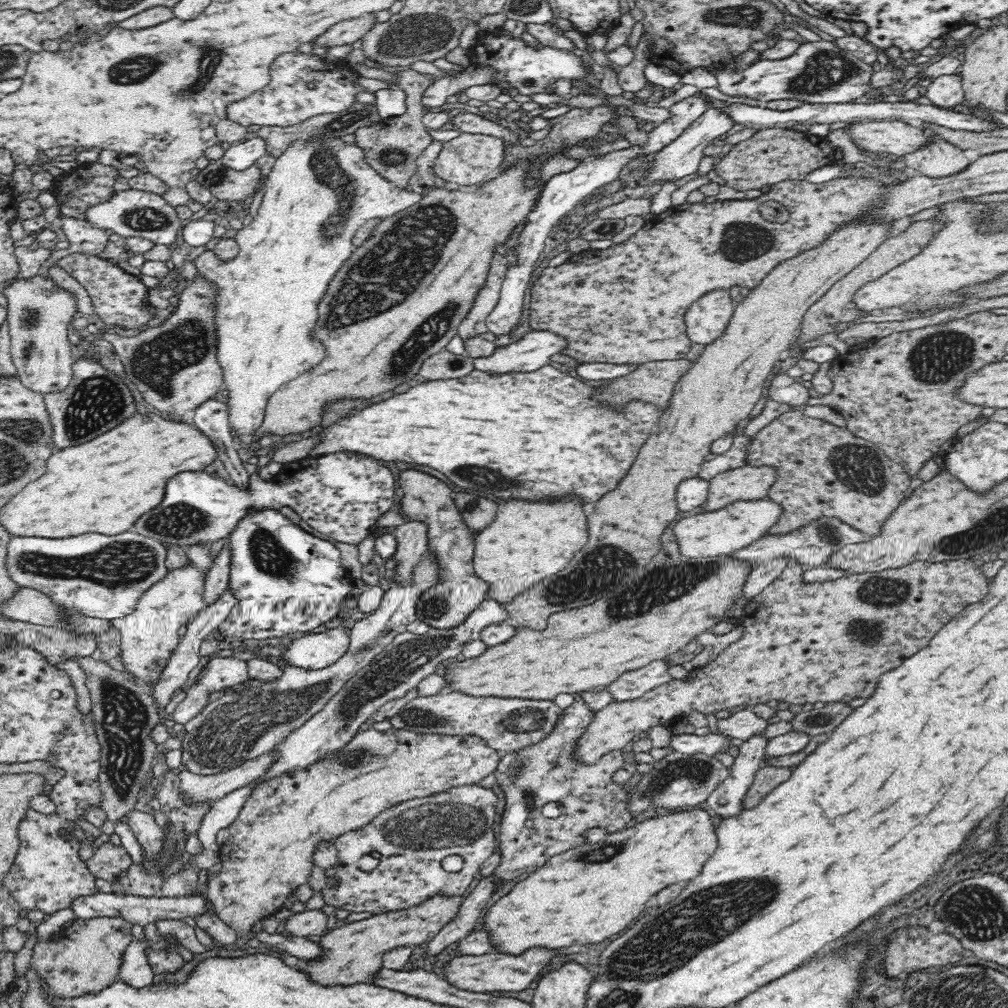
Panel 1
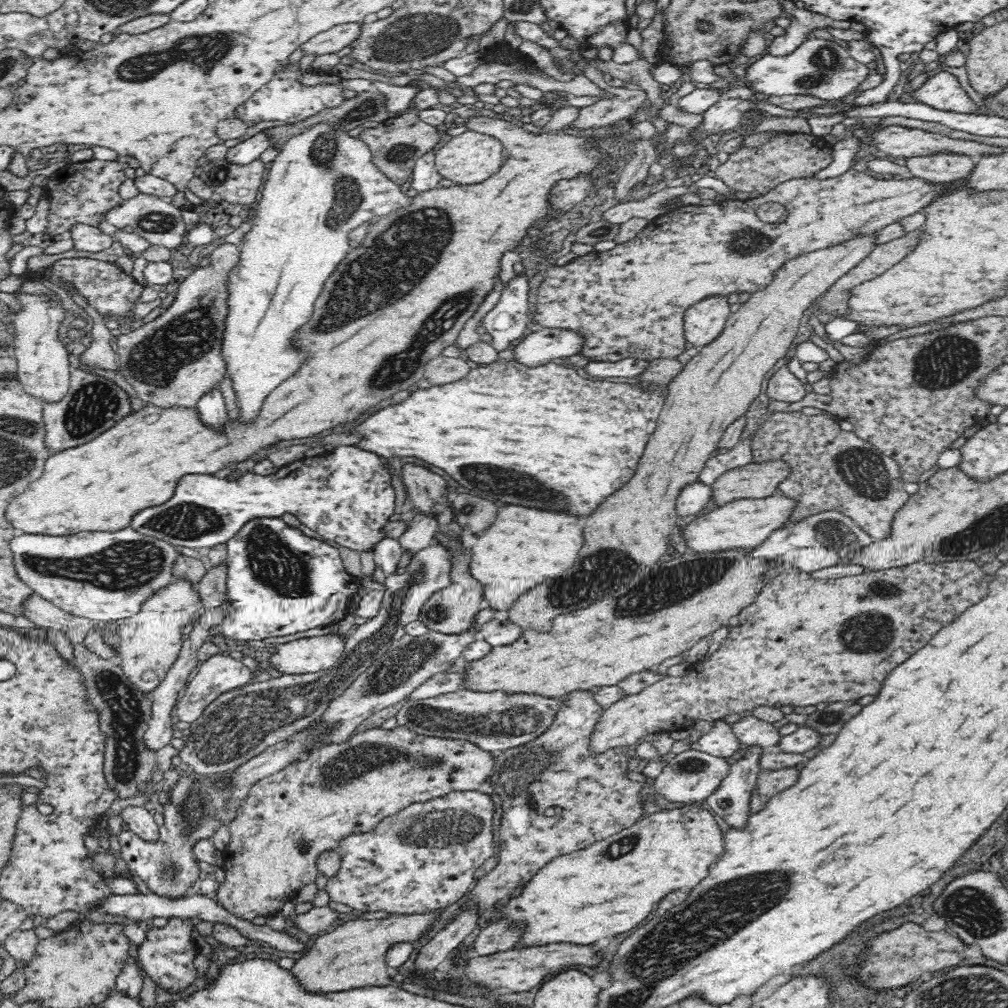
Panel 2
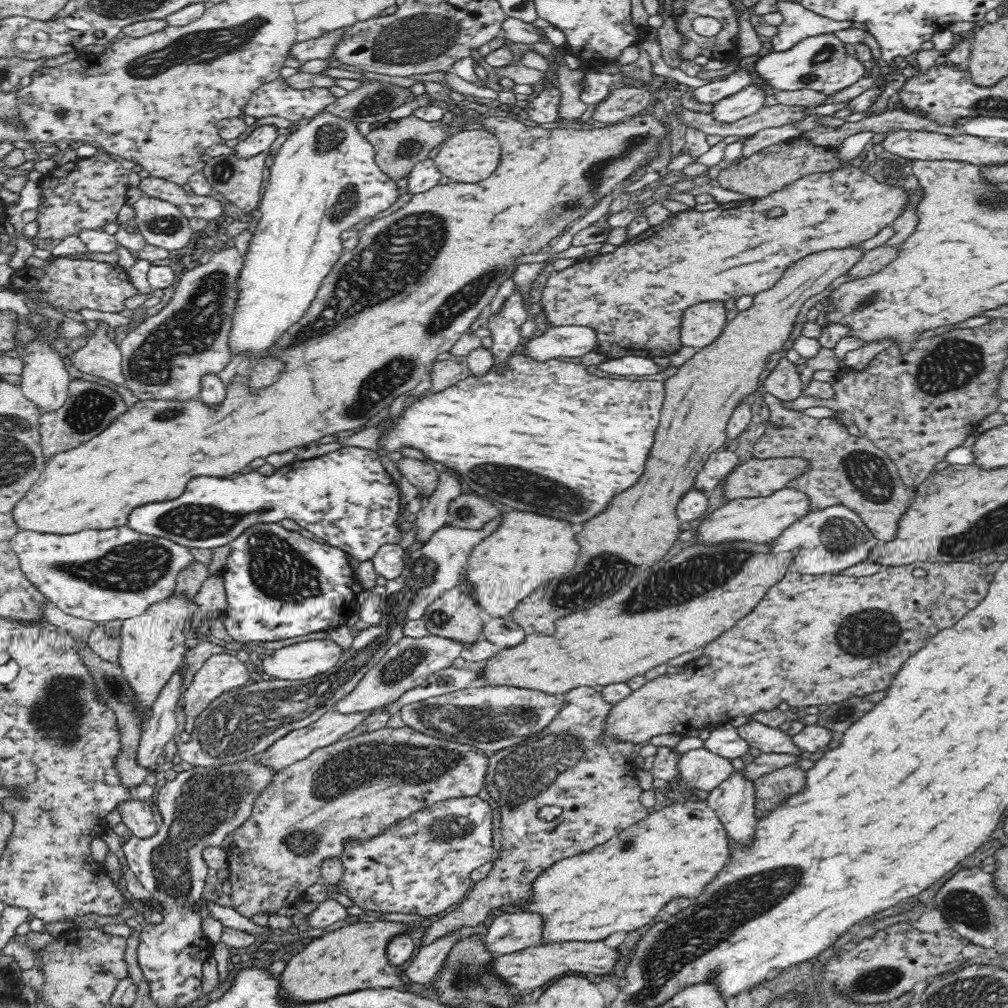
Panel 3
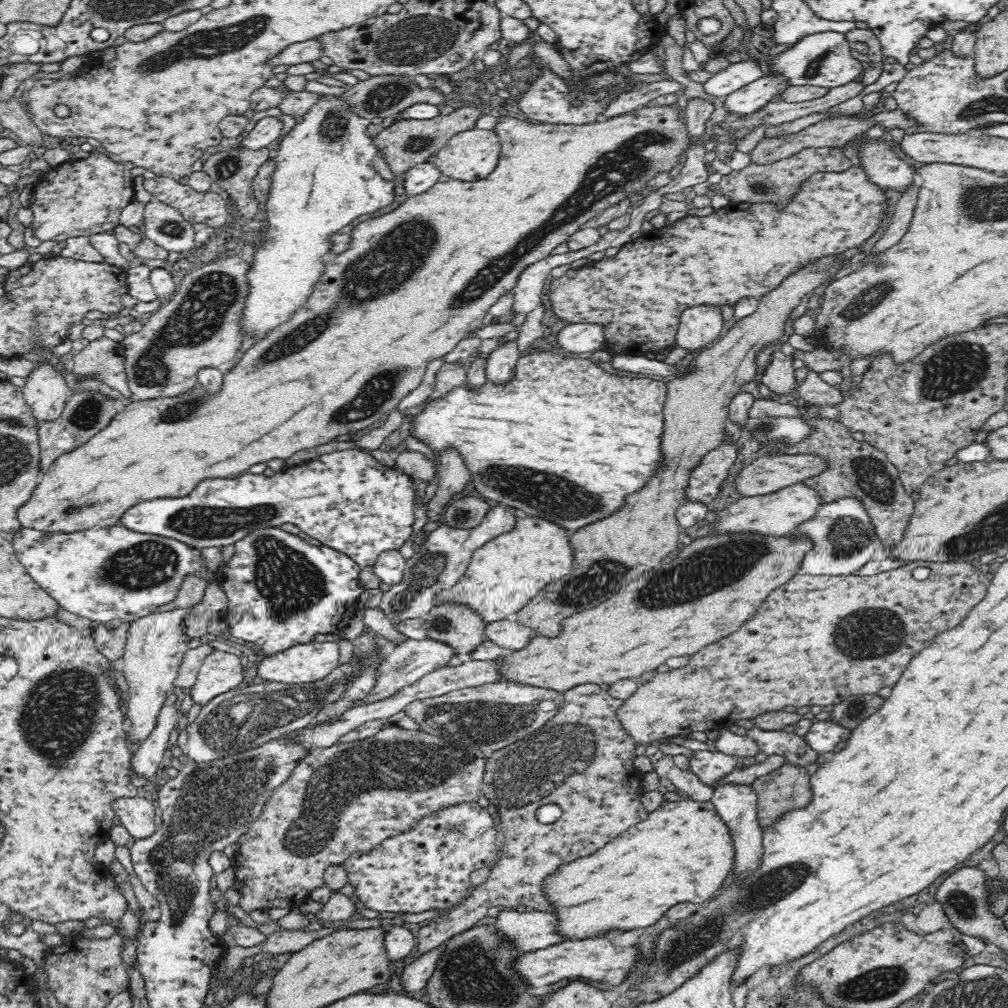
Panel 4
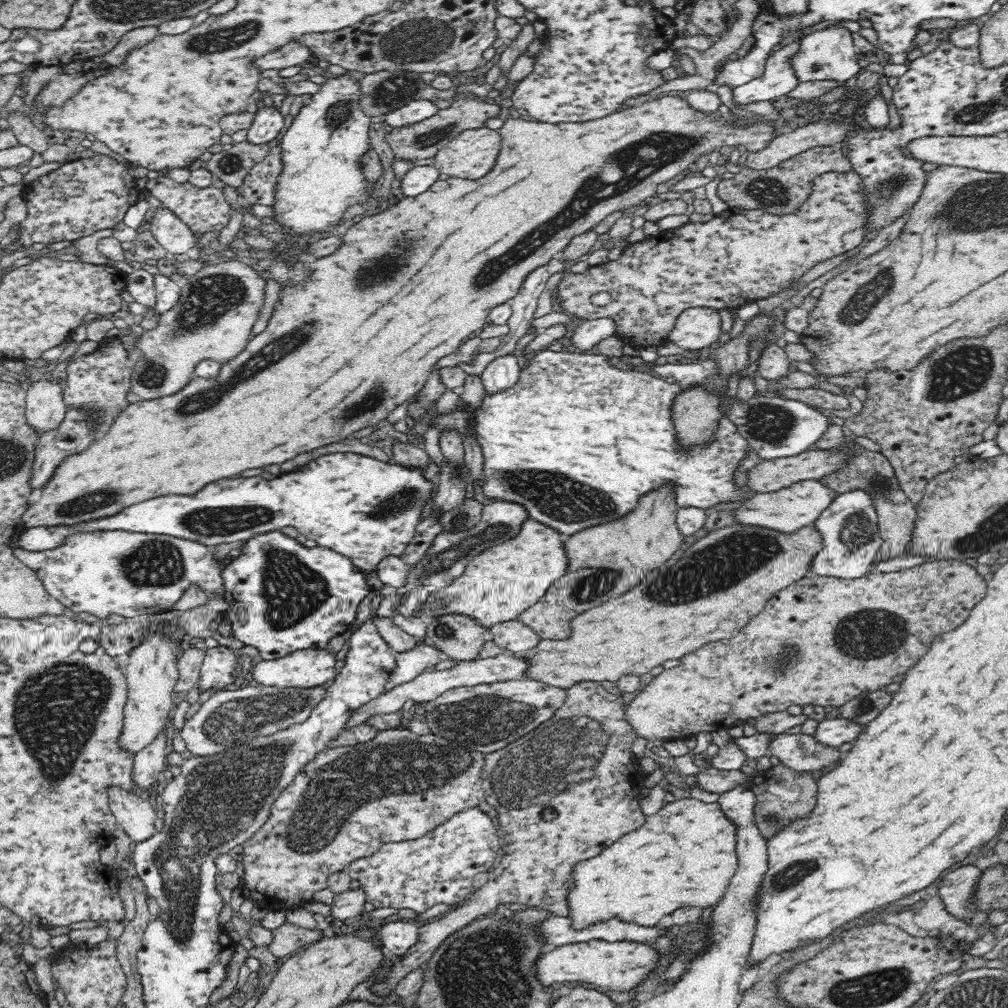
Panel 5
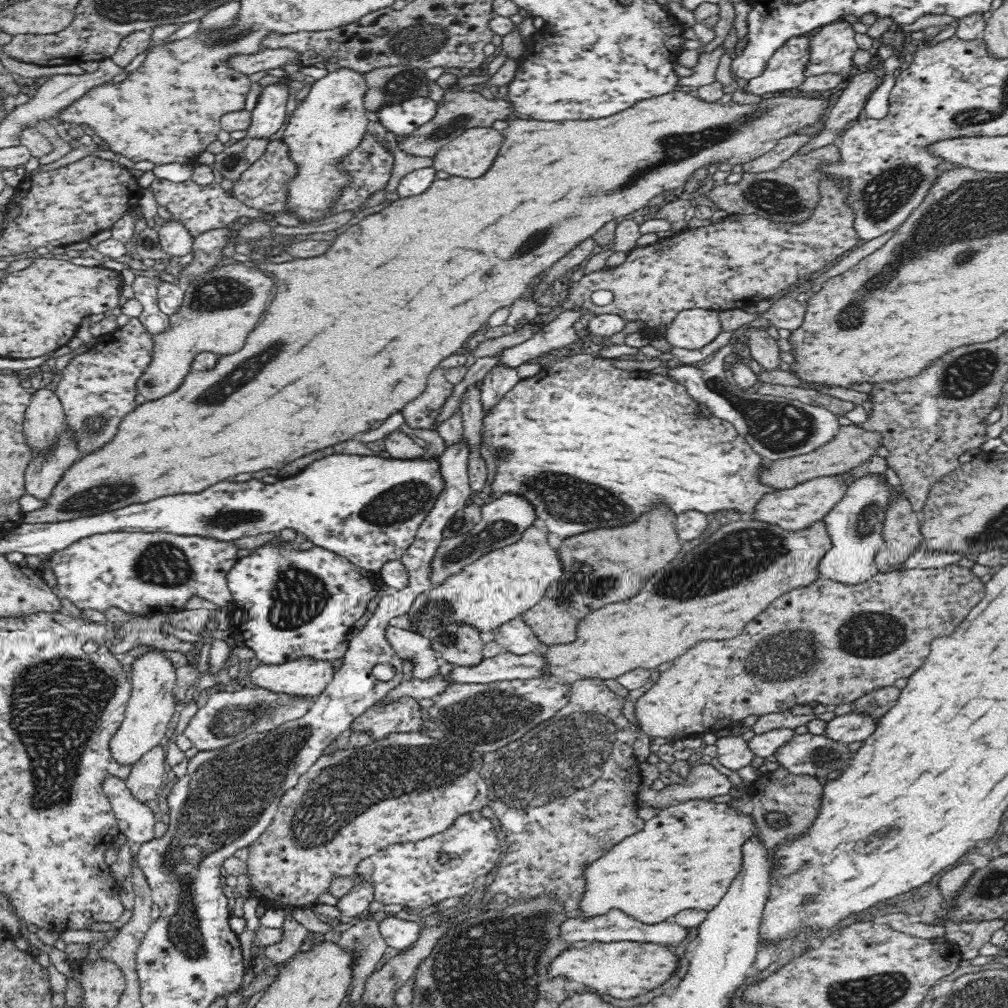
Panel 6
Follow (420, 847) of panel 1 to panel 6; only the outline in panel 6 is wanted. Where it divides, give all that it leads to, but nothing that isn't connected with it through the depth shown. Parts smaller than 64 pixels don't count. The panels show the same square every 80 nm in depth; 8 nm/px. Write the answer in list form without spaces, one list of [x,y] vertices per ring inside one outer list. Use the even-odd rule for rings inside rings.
[[[479,811],[466,812],[458,816],[458,819],[446,831],[435,836],[414,843],[389,844],[382,851],[356,864],[354,874],[358,875],[362,882],[372,884],[374,900],[384,905],[400,904],[402,907],[408,906],[412,910],[420,911],[449,898],[466,899],[475,885],[476,878],[482,874],[491,876],[499,862],[501,846],[496,833],[492,822],[480,815]]]

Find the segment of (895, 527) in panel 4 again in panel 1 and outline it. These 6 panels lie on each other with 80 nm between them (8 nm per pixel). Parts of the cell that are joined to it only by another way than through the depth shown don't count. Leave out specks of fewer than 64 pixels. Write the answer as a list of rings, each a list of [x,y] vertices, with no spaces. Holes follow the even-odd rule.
[[[789,411],[778,416],[758,434],[755,434],[750,439],[746,465],[772,467],[776,473],[775,482],[770,486],[765,498],[778,504],[778,507],[782,509],[782,514],[778,516],[776,524],[772,524],[766,530],[764,536],[785,535],[797,531],[809,522],[826,517],[836,518],[866,536],[876,536],[882,528],[882,522],[888,519],[888,516],[904,500],[904,492],[912,479],[930,481],[942,472],[940,465],[933,457],[922,464],[918,474],[910,477],[906,469],[901,464],[895,463],[877,444],[856,436],[846,427],[836,426],[816,418],[808,418],[800,411]]]

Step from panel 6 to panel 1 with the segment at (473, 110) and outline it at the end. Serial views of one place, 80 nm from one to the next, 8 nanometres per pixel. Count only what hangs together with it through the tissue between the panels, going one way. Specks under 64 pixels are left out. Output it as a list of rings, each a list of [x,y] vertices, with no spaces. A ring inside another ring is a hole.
[[[406,69],[396,72],[398,76],[397,88],[410,92],[406,99],[406,112],[402,116],[380,120],[375,125],[363,126],[354,131],[356,147],[364,151],[364,160],[378,175],[389,180],[398,188],[406,188],[410,178],[418,174],[417,158],[422,150],[433,141],[432,136],[426,132],[427,126],[423,123],[426,111],[422,109],[419,92],[428,88],[438,77],[420,73],[414,69]]]

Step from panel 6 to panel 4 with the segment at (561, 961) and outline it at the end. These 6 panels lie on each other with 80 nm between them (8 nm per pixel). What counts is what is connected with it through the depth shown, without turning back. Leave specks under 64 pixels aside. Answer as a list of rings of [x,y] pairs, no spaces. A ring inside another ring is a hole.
[[[592,938],[592,940],[562,940],[558,944],[552,944],[548,948],[532,950],[522,953],[514,962],[516,972],[522,976],[522,980],[528,986],[548,986],[562,978],[574,980],[574,978],[592,978],[604,984],[620,984],[626,974],[638,964],[638,950],[632,946],[613,946],[606,938]]]

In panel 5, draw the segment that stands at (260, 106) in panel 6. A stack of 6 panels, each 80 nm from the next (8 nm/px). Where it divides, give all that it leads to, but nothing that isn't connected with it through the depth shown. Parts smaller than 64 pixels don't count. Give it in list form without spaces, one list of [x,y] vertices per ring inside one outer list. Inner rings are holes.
[[[270,104],[259,107],[248,129],[247,141],[252,145],[266,144],[278,138],[284,128],[284,117]]]

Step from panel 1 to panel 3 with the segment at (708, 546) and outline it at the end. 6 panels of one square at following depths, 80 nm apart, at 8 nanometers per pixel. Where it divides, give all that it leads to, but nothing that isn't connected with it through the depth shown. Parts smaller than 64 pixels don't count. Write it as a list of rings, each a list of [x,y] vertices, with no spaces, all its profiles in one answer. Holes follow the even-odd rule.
[[[784,487],[773,492],[770,496],[734,499],[714,510],[707,517],[700,520],[696,528],[698,545],[719,545],[740,541],[743,543],[770,543],[782,530],[786,530],[798,519],[808,515],[810,501],[806,494]]]

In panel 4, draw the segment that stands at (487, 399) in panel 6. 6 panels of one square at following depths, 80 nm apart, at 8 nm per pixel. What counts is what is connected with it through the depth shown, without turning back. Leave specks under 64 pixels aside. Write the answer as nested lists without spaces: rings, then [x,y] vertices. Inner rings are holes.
[[[505,336],[499,338],[496,349],[488,354],[486,377],[494,384],[504,384],[514,377],[516,362],[521,356],[516,340]]]

